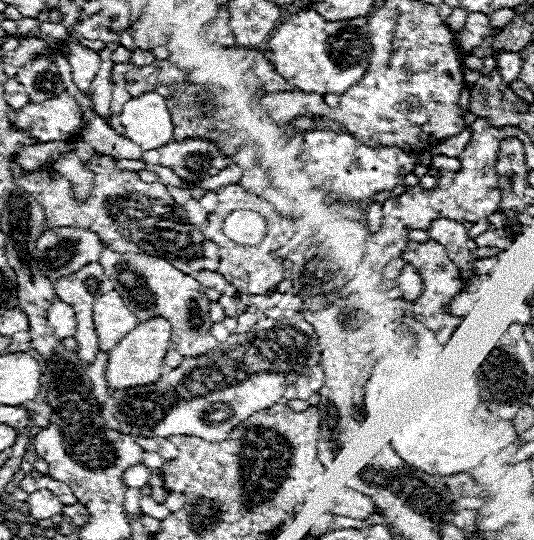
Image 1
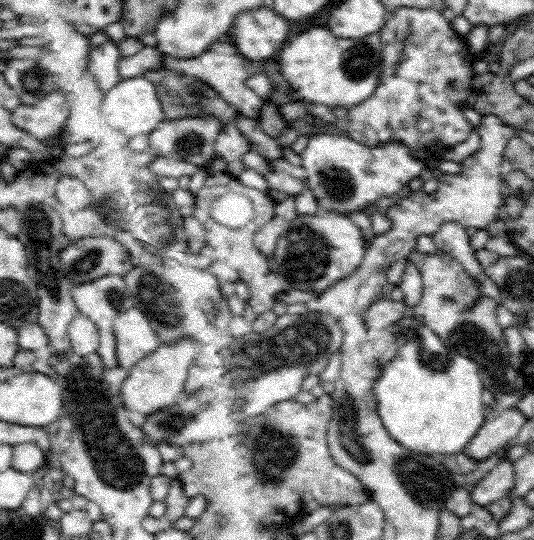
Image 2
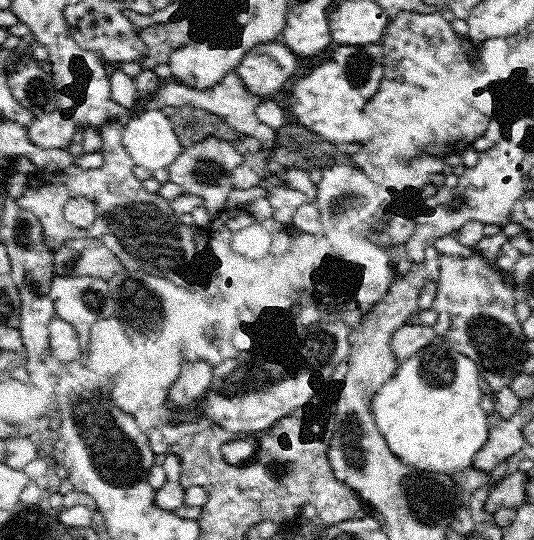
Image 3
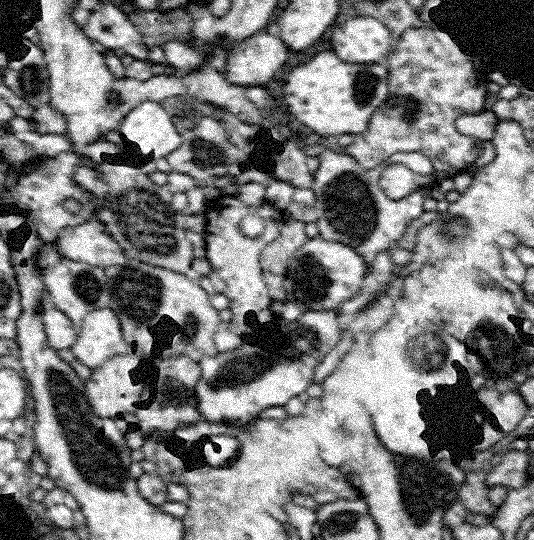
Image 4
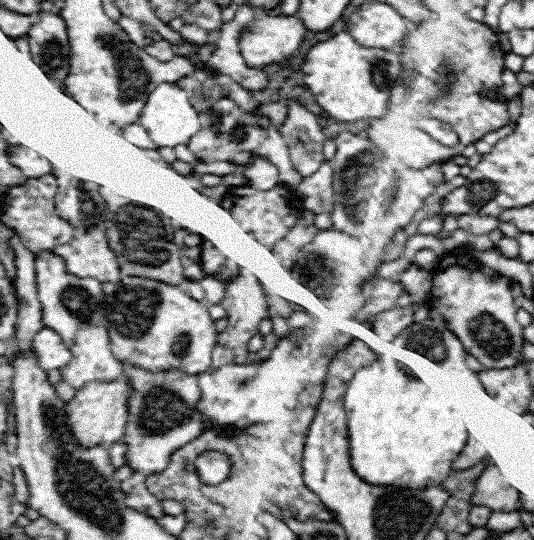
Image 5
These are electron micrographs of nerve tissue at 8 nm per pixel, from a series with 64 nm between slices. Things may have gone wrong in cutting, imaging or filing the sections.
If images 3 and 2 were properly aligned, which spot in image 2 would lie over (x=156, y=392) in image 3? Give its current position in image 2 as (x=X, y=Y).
(x=160, y=397)

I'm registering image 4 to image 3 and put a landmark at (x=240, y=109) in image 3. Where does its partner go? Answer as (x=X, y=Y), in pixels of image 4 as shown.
(x=236, y=98)

